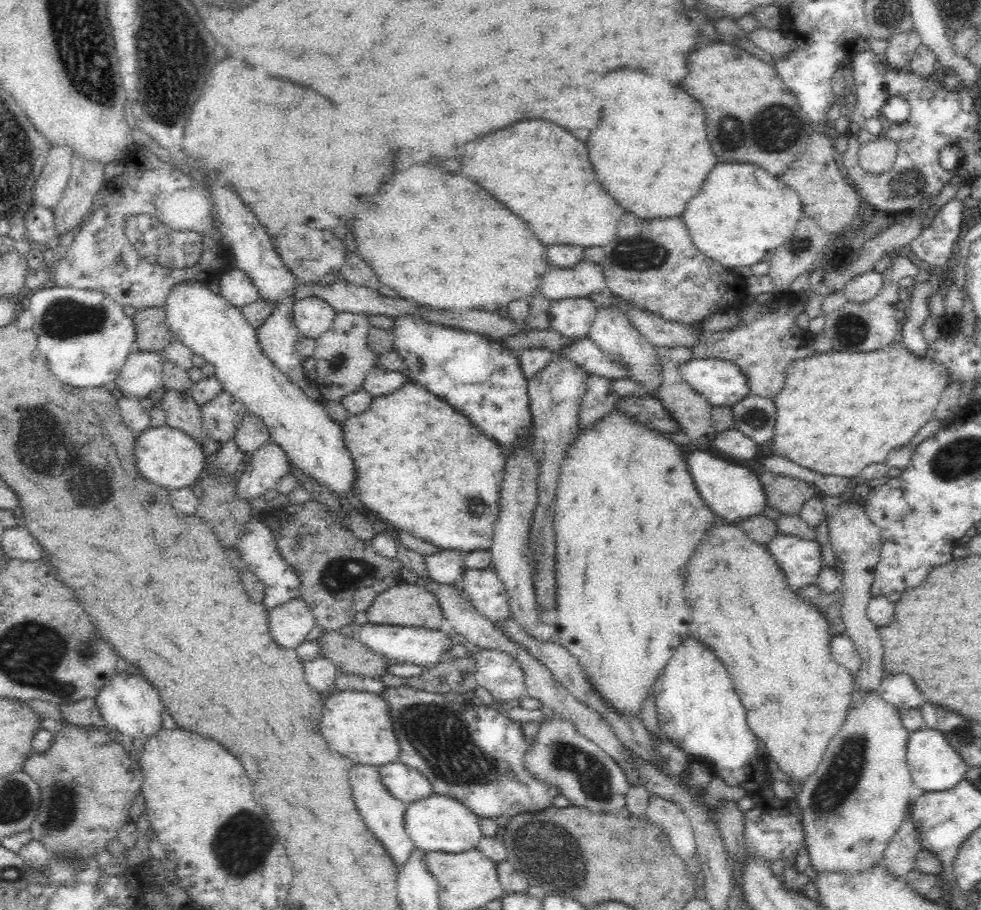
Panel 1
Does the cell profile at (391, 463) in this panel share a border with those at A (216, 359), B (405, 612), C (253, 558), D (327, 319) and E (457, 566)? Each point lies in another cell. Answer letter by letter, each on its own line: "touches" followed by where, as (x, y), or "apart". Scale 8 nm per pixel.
A: touches (349, 454)
B: apart
C: apart
D: apart
E: touches (450, 549)

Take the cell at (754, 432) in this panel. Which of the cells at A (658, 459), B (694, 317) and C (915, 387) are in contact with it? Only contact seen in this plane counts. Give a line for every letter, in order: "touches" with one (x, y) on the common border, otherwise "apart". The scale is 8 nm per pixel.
A: apart
B: apart
C: touches (773, 420)

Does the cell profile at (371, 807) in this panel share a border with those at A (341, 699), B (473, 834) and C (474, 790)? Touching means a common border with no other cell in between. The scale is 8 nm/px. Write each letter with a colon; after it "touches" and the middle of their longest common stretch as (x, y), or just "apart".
A: touches (365, 765)
B: touches (405, 828)
C: apart

